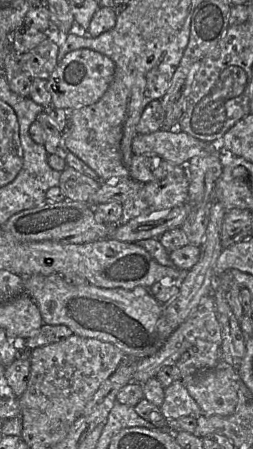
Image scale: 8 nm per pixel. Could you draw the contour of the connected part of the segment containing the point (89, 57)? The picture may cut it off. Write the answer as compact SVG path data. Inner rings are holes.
M77 49L65 55L47 79L47 90L54 108L80 108L96 103L109 88L115 72L114 62L91 49Z

